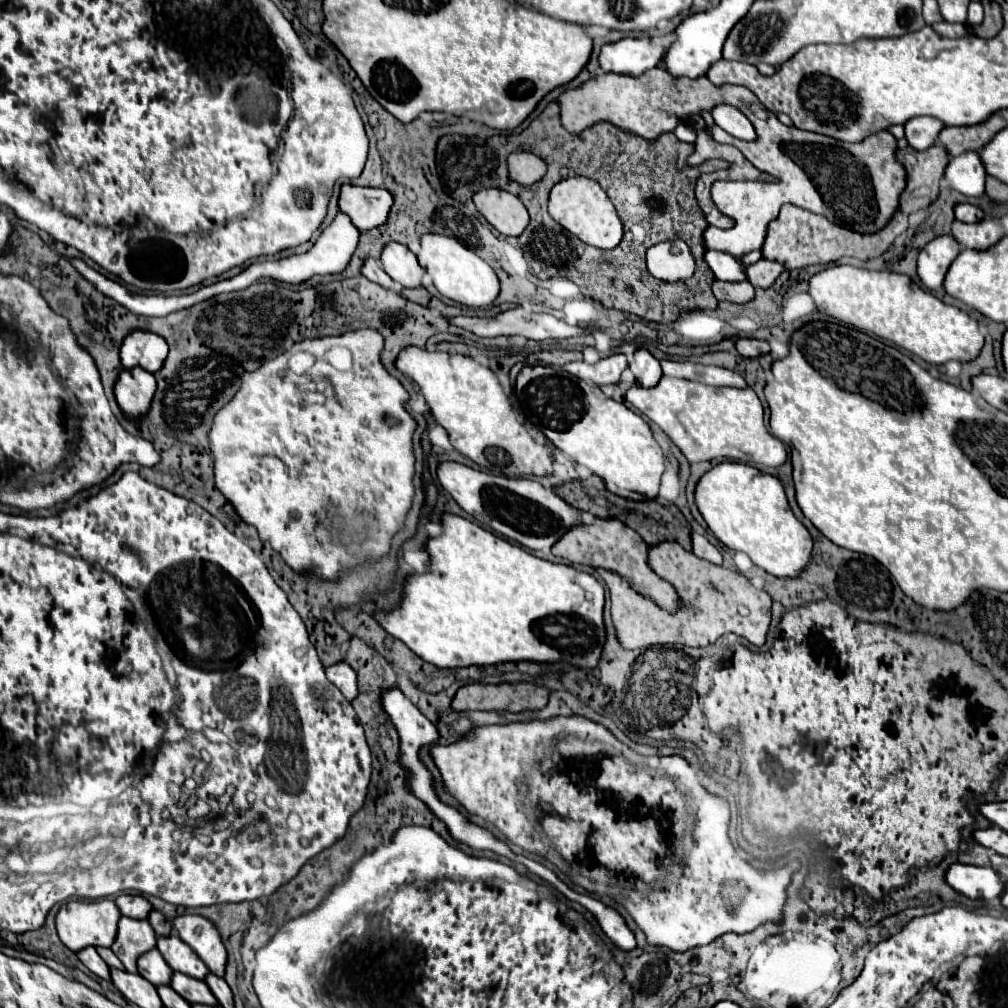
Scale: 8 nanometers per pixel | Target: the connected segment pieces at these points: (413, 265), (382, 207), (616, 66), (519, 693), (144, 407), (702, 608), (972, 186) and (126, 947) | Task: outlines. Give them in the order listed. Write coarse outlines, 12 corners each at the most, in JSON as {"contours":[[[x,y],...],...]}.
{"contours":[[[400,243],[382,249],[380,263],[394,283],[420,287],[424,269]],[[344,185],[340,209],[360,231],[386,223],[388,189]],[[626,37],[602,47],[604,73],[638,77],[666,47]],[[532,683],[458,689],[452,709],[538,711],[550,689]],[[124,369],[114,397],[126,419],[150,409],[156,379],[142,369]],[[680,543],[650,567],[686,609],[666,613],[598,569],[626,649],[706,647],[736,633],[760,647],[772,599]],[[976,151],[952,157],[944,179],[950,189],[980,197],[984,165]],[[120,919],[110,949],[128,973],[138,957],[156,947],[156,933],[146,919]]]}

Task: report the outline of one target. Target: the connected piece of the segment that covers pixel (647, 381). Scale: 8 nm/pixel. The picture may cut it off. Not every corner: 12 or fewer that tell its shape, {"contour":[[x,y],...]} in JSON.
{"contour":[[638,349],[630,363],[636,383],[646,389],[662,377],[658,359]]}

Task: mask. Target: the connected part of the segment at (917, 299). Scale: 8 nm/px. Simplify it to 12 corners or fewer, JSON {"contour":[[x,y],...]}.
{"contour":[[834,265],[820,313],[932,365],[974,361],[974,319],[900,273]]}

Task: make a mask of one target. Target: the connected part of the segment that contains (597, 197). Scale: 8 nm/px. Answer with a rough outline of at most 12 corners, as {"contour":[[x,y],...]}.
{"contour":[[562,179],[550,215],[598,249],[614,249],[622,221],[592,179]]}

